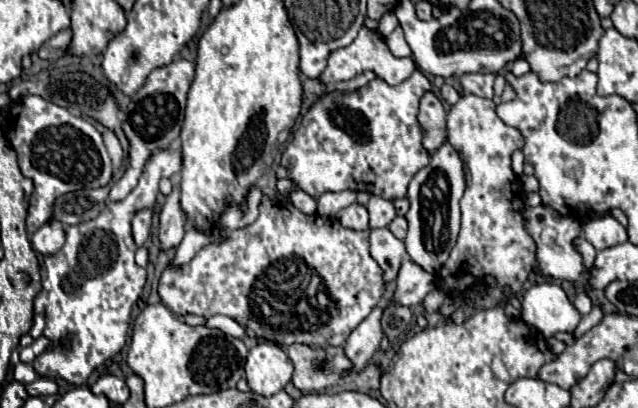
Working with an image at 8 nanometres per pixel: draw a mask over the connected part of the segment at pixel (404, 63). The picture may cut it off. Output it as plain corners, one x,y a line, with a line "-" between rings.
361,28
357,38
347,46
347,48
339,48
335,52
331,52
329,56
329,62
327,62
327,68
323,70
323,74
319,76
321,82
325,84
337,84
341,80
351,80
353,76
365,72
365,70
373,70
379,78
383,78
387,84
401,84
403,80
407,80
413,70
415,70
415,62
411,58
397,58
391,54
391,50
387,48
385,44
385,38
379,36
379,32
375,30
369,30
369,28

